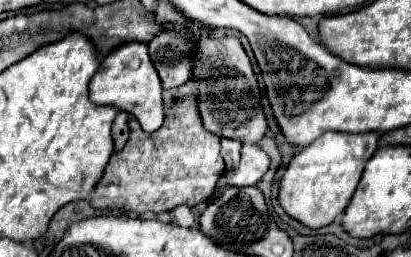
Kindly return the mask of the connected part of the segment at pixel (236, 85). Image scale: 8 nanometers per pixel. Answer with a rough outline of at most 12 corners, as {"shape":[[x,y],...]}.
{"shape":[[202,36],[194,56],[206,130],[266,136],[260,86],[240,40]]}

